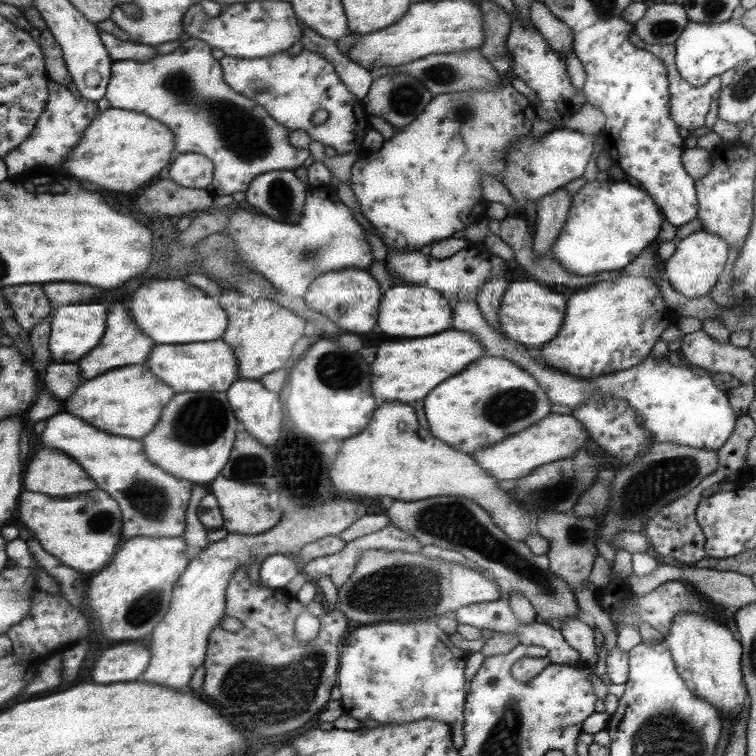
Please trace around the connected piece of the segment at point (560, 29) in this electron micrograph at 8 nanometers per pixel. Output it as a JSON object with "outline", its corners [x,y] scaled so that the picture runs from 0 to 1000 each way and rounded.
{"outline":[[[712,1],[702,4],[701,24],[706,36],[725,53],[725,58],[747,74],[758,69],[757,38],[739,24],[735,24],[726,11]]]}

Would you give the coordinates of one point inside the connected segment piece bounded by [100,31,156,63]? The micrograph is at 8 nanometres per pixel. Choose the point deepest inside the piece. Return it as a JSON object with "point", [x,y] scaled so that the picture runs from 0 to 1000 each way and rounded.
{"point":[157,66]}

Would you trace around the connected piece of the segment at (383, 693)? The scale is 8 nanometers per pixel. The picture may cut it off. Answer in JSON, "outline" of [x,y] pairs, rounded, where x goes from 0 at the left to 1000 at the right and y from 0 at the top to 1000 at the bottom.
{"outline":[[[508,823],[495,828],[479,828],[466,833],[463,849],[455,854],[455,876],[450,876],[450,915],[452,934],[458,944],[471,952],[491,950],[503,959],[534,958],[556,954],[558,950],[582,951],[595,959],[598,981],[604,989],[614,987],[614,931],[616,922],[616,873],[622,864],[604,857],[593,847],[593,839],[585,836],[571,823]]]}

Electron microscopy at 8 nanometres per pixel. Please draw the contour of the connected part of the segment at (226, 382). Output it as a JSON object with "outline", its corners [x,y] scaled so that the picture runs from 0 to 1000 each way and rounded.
{"outline":[[[292,448],[253,456],[205,456],[193,479],[201,495],[206,495],[206,500],[226,511],[233,520],[296,519],[316,503],[312,466]]]}

